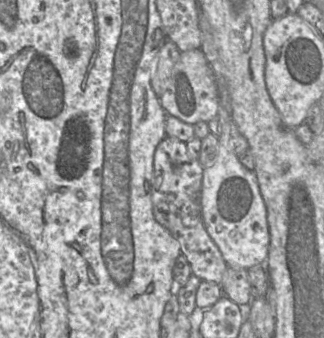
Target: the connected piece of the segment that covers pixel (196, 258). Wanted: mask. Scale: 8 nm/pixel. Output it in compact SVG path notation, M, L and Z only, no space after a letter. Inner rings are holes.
M165 136L156 146L153 159L152 204L154 218L179 242L192 275L201 280L221 284L227 263L206 231L200 206L203 167L187 152L186 143Z

